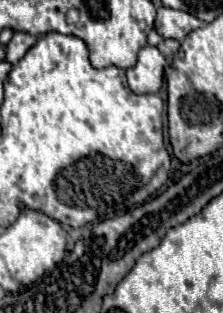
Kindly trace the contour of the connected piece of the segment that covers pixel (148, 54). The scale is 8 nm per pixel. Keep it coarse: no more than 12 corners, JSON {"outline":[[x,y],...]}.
{"outline":[[144,46],[126,70],[134,94],[154,94],[168,62],[158,48]]}

